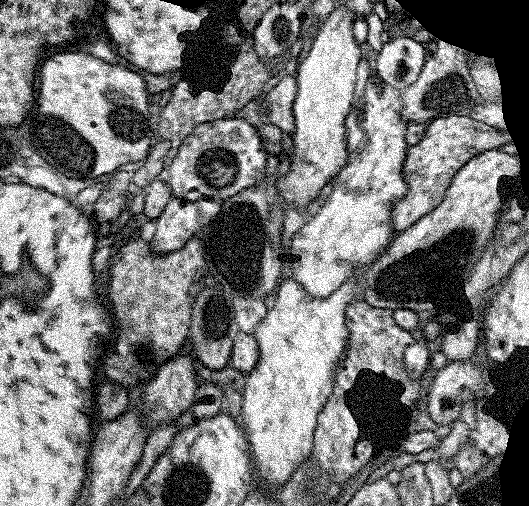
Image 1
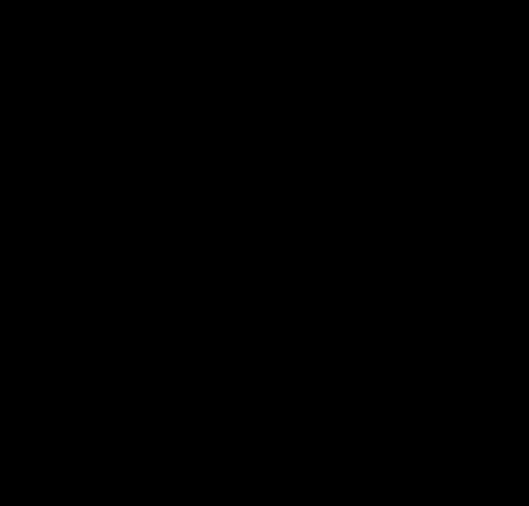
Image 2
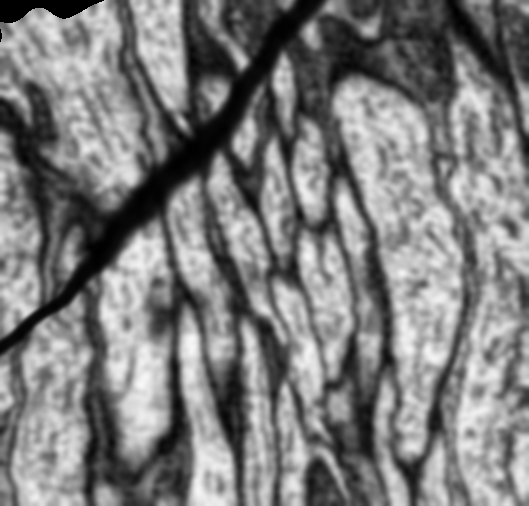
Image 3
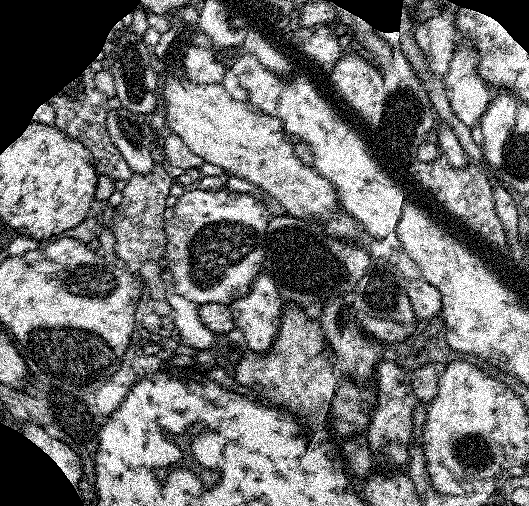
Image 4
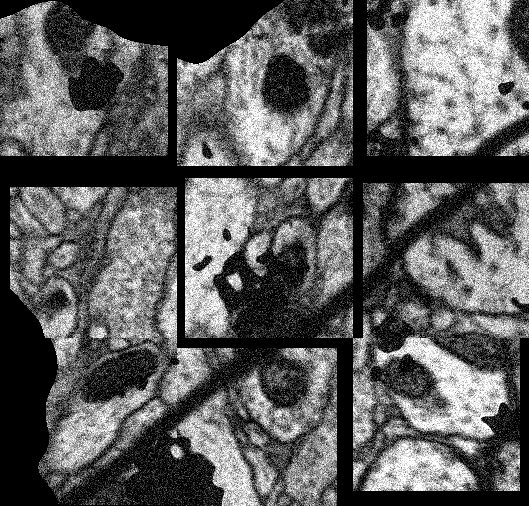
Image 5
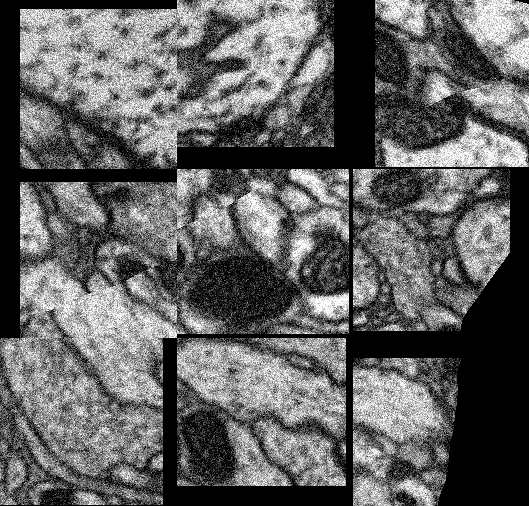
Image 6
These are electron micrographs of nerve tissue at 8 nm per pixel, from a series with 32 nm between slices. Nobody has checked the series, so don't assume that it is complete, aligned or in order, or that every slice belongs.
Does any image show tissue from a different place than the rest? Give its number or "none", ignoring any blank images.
3

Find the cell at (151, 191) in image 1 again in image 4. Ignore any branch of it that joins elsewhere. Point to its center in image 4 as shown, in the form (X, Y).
(216, 315)

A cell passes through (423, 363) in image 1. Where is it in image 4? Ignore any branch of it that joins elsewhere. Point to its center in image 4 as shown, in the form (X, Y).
(448, 142)

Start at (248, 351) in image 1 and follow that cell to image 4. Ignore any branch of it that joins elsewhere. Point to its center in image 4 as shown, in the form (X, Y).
(427, 301)

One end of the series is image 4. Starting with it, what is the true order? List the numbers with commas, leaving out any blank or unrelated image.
4, 6, 5, 1

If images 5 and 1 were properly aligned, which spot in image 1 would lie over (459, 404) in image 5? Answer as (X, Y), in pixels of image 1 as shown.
(91, 89)

